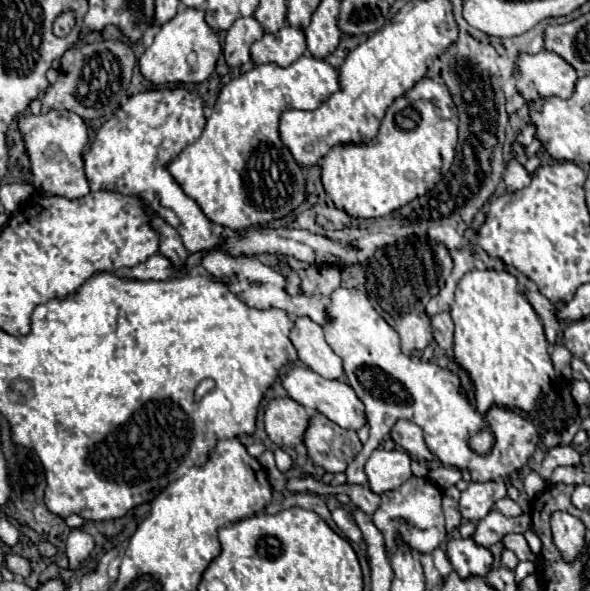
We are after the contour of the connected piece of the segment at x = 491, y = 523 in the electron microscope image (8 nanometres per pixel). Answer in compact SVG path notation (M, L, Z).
M492 510L492 512L488 512L486 518L482 518L478 522L472 538L474 538L476 544L480 544L484 548L490 548L492 544L500 542L506 534L510 534L510 532L520 532L522 534L530 526L532 526L532 522L530 522L530 516L526 516L526 514L520 514L516 518L506 518L498 510Z

